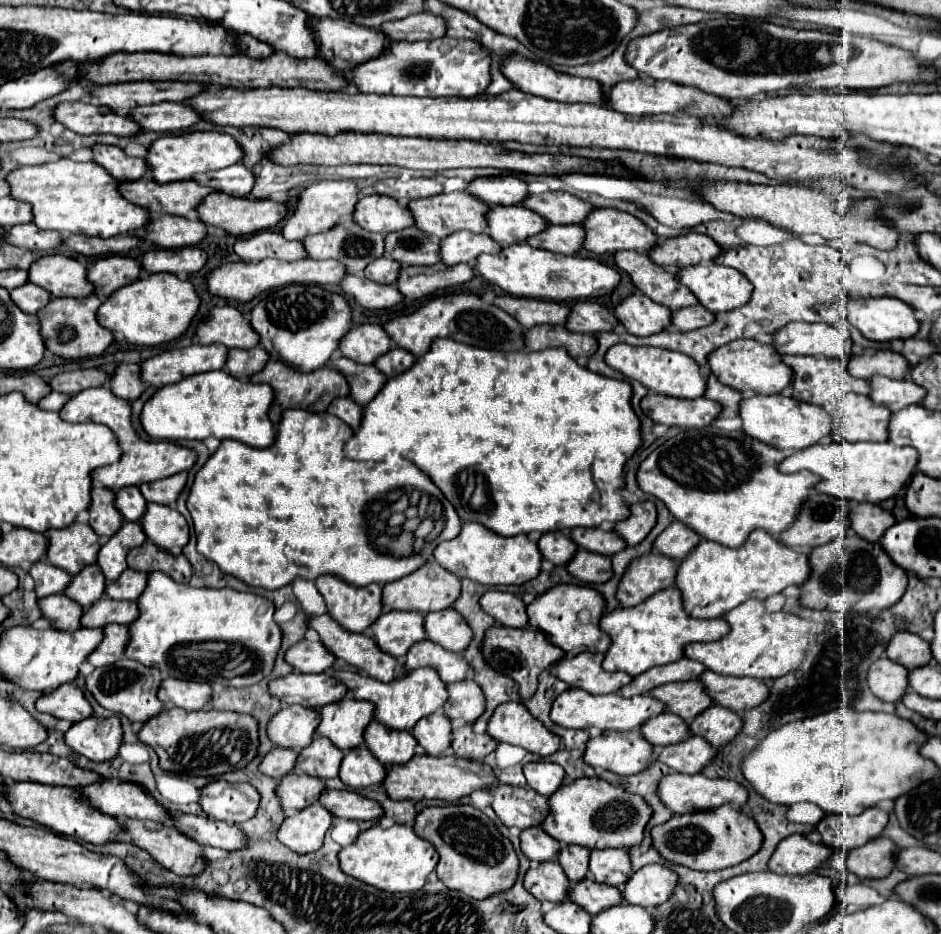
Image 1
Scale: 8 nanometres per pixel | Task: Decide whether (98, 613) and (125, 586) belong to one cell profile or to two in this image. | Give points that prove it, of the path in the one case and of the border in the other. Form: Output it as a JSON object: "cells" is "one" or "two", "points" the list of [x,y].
{"cells":"two","points":[[105,596],[117,600],[138,602]]}

